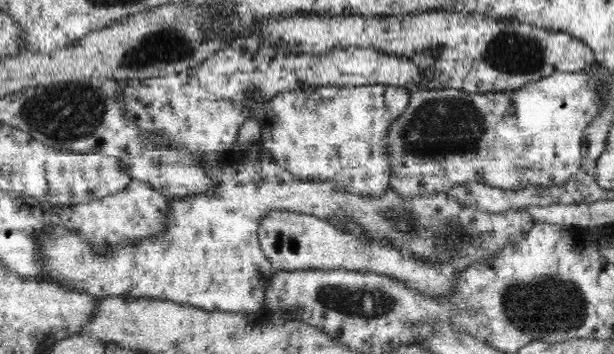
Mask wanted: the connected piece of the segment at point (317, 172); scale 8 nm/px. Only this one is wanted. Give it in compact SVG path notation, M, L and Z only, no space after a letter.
M399 86L295 88L269 100L260 141L276 164L298 180L331 182L358 196L382 196L391 182L387 134L409 100L410 91Z

